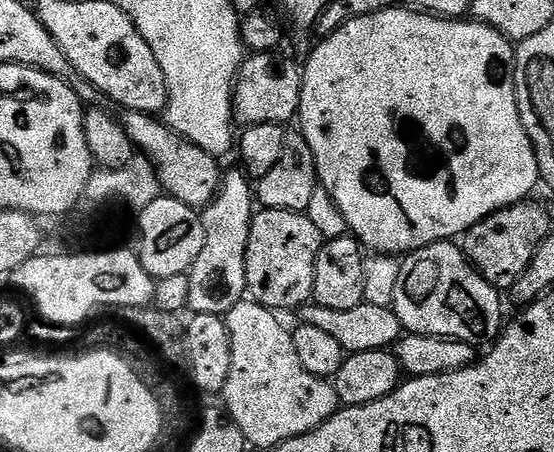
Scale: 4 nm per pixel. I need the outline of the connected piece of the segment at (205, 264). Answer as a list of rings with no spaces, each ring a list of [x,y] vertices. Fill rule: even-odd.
[[[241,170],[227,174],[214,202],[201,212],[206,225],[206,240],[200,257],[196,257],[190,276],[190,306],[194,315],[226,316],[238,303],[247,298],[246,250],[250,226],[256,214],[256,191],[251,180]]]

